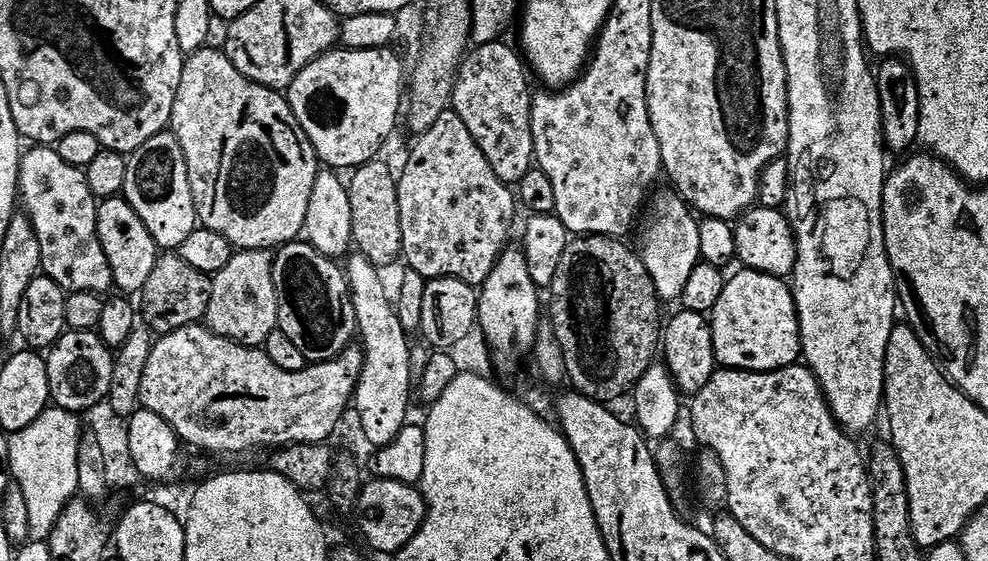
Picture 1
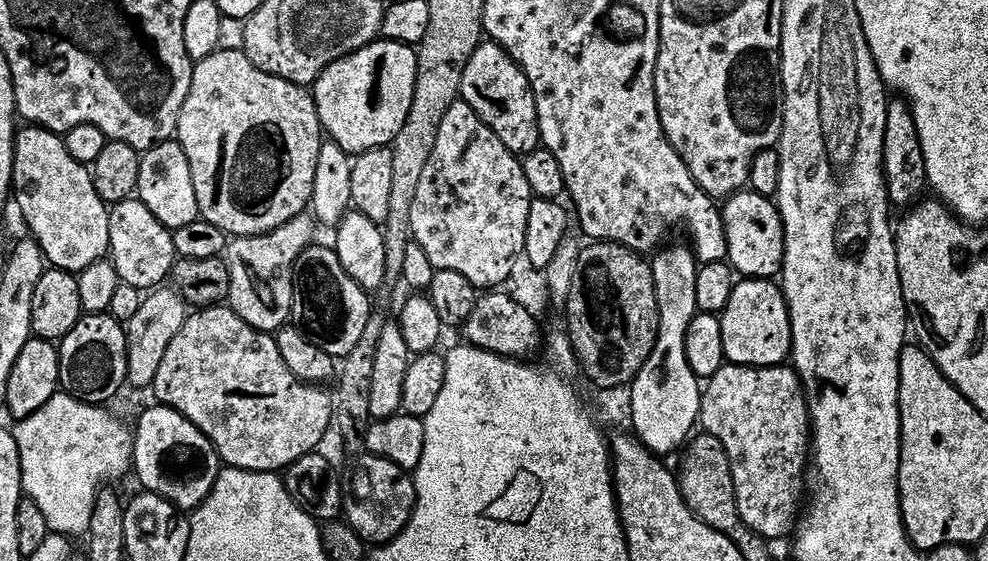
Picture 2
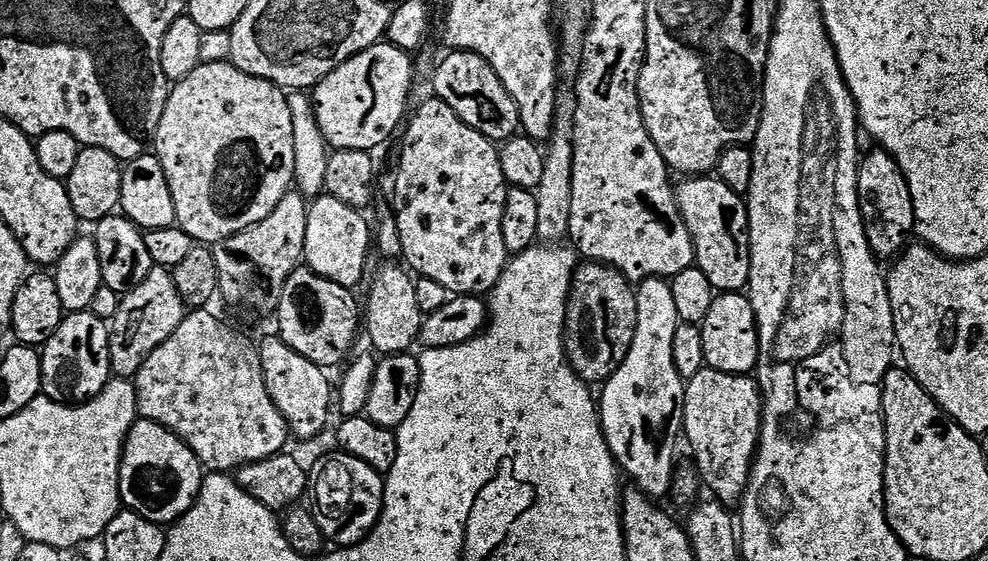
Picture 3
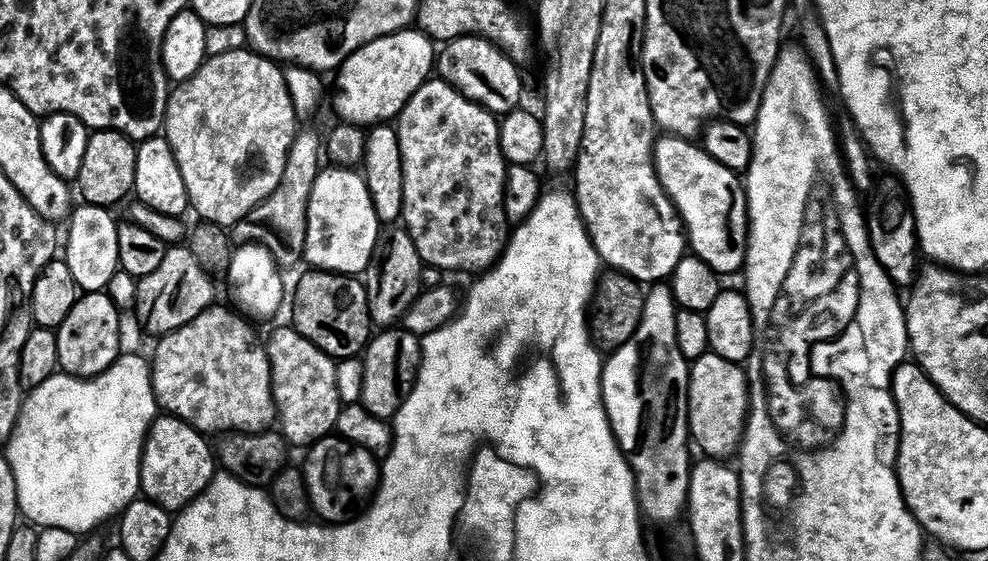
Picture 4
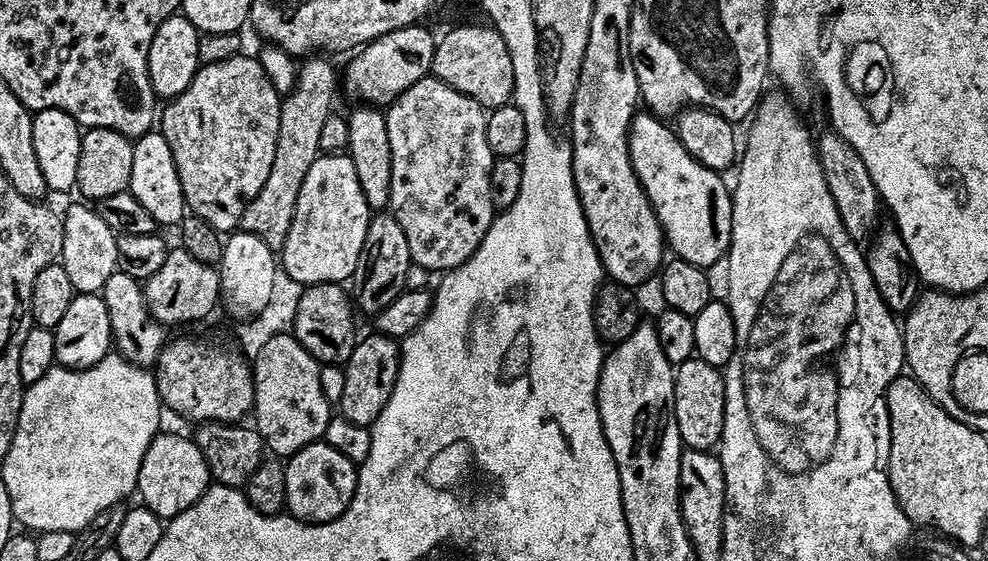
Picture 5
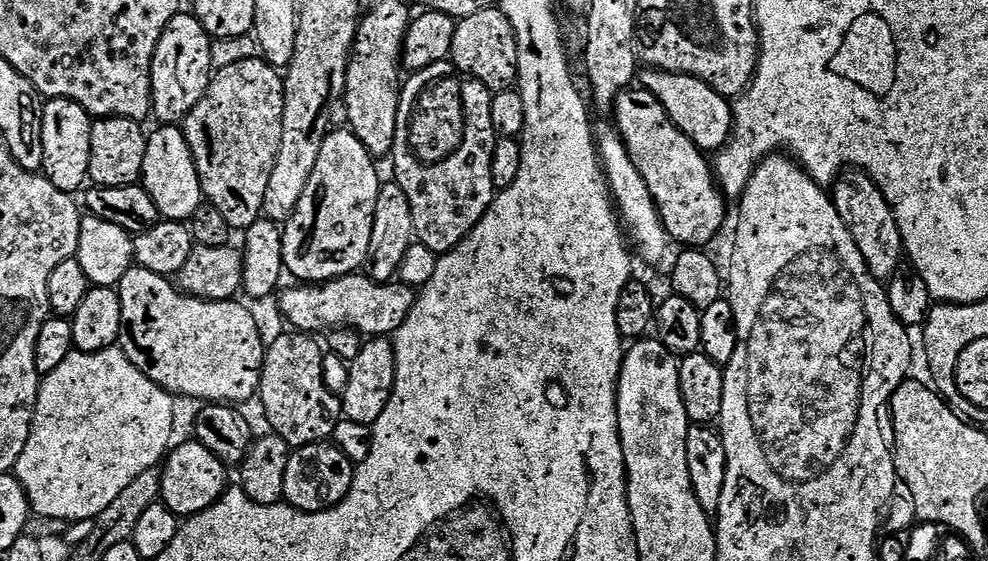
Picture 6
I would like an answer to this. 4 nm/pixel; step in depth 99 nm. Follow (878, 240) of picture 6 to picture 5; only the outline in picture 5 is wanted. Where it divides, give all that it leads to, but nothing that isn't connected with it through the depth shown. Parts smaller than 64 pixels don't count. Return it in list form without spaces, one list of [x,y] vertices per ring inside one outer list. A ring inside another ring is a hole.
[[[831,130],[825,132],[825,136],[821,140],[819,137],[818,140],[818,155],[828,189],[838,206],[838,213],[842,216],[842,222],[845,223],[853,241],[871,241],[881,227],[879,226],[880,212],[882,213],[880,192],[874,186],[870,170],[866,170],[866,162],[862,162],[860,155],[837,132]]]

